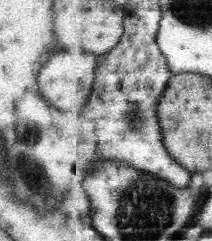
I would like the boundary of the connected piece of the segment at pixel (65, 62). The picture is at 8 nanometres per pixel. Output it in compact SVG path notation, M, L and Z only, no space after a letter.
M62 50L62 53L56 53L40 71L38 77L38 85L40 91L44 95L46 101L50 101L54 107L60 111L70 112L74 109L83 110L85 105L91 100L92 91L94 91L94 83L96 83L96 71L98 71L98 57L94 53L88 51L74 51Z

